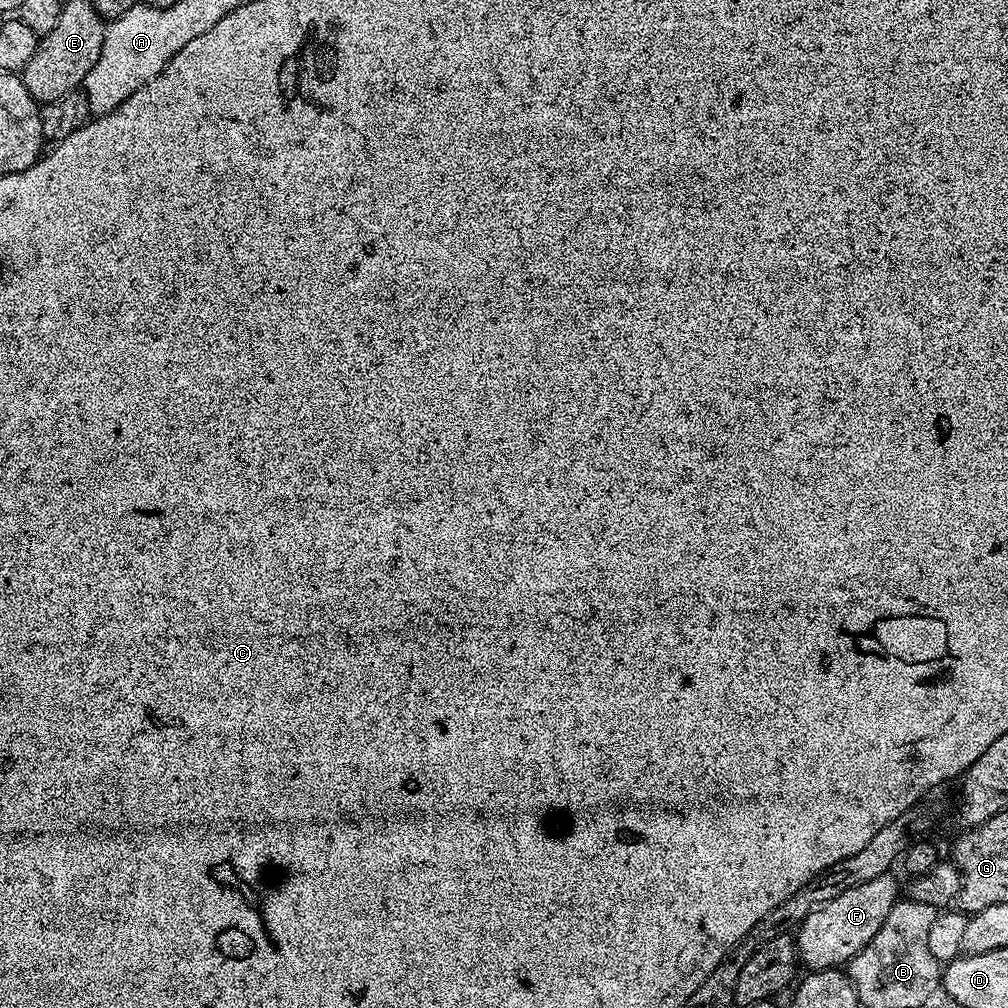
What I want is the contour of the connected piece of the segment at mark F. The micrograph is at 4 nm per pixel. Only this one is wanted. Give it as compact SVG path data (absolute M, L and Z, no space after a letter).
M895 875L879 876L862 886L850 886L846 894L838 894L823 908L815 908L795 929L796 951L801 965L805 969L840 968L853 960L878 934L882 922L892 913L893 906L901 899L900 884Z

